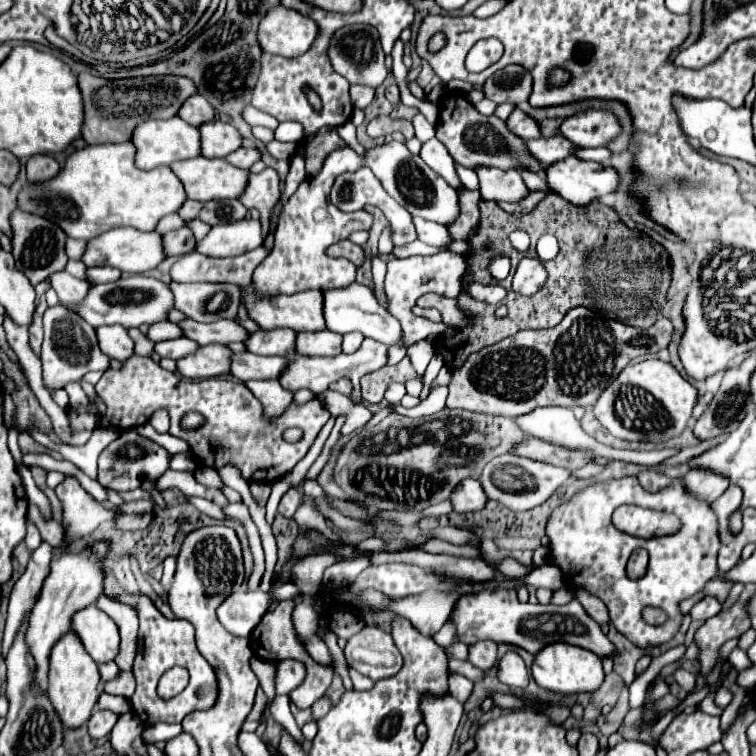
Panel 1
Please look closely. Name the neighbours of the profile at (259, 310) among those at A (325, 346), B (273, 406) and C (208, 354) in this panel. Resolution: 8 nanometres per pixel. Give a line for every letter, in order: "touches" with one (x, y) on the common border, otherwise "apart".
A: touches (310, 331)
B: apart
C: apart

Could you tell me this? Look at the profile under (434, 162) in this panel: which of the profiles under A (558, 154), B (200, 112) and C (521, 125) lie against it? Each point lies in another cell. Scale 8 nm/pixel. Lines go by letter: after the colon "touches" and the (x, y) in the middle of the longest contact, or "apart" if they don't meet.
A: apart
B: apart
C: apart

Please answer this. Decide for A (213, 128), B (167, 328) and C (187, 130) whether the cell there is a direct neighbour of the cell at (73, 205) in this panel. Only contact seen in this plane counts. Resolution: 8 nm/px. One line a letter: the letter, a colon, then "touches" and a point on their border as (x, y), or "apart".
A: apart
B: apart
C: touches (138, 166)

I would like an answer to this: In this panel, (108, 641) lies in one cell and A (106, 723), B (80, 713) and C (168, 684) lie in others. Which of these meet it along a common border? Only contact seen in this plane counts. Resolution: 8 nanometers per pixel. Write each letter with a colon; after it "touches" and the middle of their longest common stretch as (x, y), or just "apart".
A: apart
B: touches (83, 646)
C: apart

